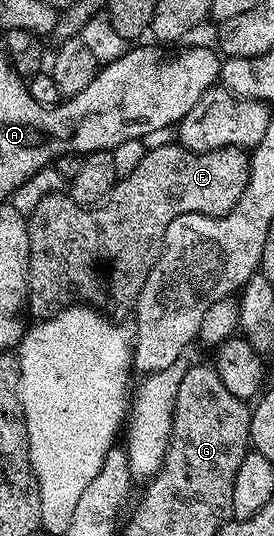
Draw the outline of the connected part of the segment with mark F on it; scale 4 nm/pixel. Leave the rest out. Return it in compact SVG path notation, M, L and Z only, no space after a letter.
M172 143L170 145L155 145L151 147L151 150L124 177L122 174L116 180L115 185L109 191L106 201L94 207L78 205L76 201L71 200L70 196L63 191L54 193L53 195L45 195L45 199L41 199L41 203L37 203L37 207L33 207L33 211L27 217L27 230L29 231L27 303L30 316L32 313L32 318L35 319L51 317L54 313L58 313L60 309L76 303L90 303L94 308L102 311L112 319L123 319L126 313L128 316L135 308L135 301L139 297L141 287L145 287L145 279L149 279L149 271L153 271L153 263L157 263L159 252L163 246L163 236L169 227L169 223L173 223L173 219L177 219L177 215L181 215L182 213L204 213L206 217L222 217L223 214L228 213L241 199L250 174L251 159L246 148L230 145L224 149L214 149L213 151L198 153L192 149L186 149L184 145Z

